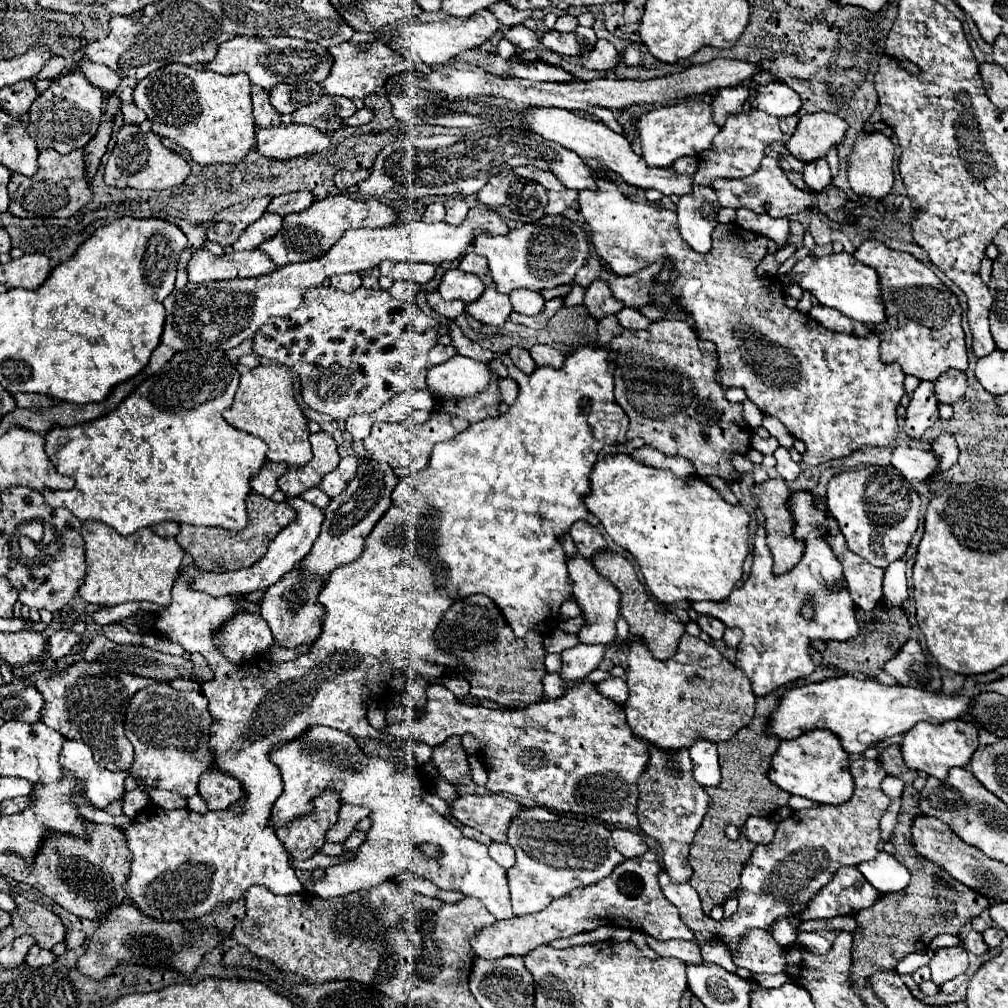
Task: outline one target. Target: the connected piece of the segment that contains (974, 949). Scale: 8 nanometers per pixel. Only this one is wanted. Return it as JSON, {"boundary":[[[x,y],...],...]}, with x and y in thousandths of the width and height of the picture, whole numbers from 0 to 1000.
{"boundary":[[[962,923],[962,925],[958,927],[956,938],[958,938],[960,944],[964,944],[964,946],[968,946],[968,948],[974,948],[974,946],[980,946],[980,944],[982,944],[982,940],[980,940],[980,938],[976,937],[976,933],[974,933],[974,927],[972,927],[972,925],[966,925],[966,923]]]}

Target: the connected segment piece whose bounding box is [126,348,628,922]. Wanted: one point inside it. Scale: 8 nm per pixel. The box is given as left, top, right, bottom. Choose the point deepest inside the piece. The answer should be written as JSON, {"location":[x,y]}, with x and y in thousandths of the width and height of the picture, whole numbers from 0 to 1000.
{"location":[482,513]}

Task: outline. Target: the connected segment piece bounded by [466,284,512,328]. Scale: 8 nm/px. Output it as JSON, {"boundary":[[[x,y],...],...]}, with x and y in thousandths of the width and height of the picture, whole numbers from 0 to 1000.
{"boundary":[[[490,282],[482,284],[480,292],[462,304],[462,310],[476,317],[478,321],[484,321],[484,323],[500,323],[500,319],[504,317],[506,310],[508,310],[508,302],[506,302],[506,296],[502,292],[496,292]]]}

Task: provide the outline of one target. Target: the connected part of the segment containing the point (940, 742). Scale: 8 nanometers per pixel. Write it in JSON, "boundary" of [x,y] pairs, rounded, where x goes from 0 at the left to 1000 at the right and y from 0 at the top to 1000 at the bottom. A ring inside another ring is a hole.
{"boundary":[[[942,714],[935,718],[919,718],[919,716],[909,718],[903,726],[897,728],[895,734],[895,750],[901,762],[919,766],[931,774],[937,774],[942,762],[958,760],[968,742],[970,742],[970,724],[966,718],[954,714]]]}

